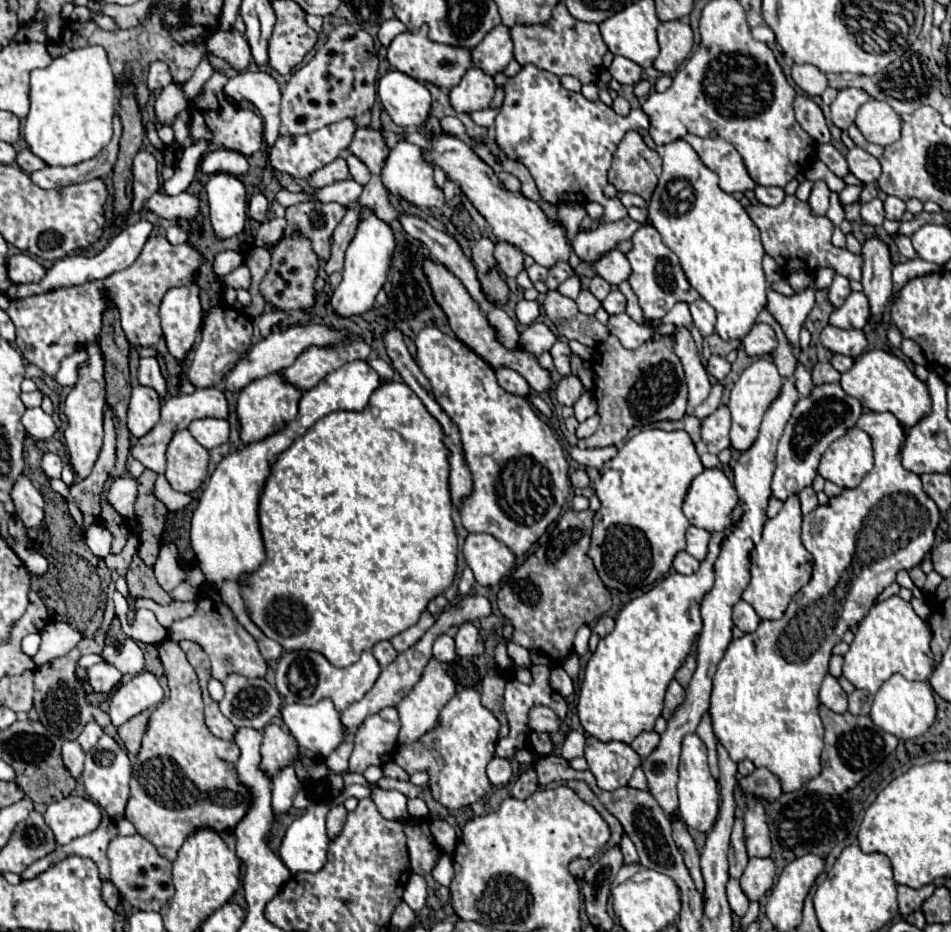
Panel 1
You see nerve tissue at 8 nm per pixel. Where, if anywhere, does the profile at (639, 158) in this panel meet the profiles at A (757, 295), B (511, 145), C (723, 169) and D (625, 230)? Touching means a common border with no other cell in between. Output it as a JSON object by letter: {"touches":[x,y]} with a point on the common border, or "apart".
{"A":{"touches":[659,176]},"B":{"touches":[615,151]},"C":"apart","D":"apart"}

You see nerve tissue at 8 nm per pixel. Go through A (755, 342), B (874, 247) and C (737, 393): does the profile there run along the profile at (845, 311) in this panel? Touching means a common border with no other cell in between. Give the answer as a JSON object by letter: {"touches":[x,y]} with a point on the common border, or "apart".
{"A":"apart","B":{"touches":[868,303]},"C":"apart"}

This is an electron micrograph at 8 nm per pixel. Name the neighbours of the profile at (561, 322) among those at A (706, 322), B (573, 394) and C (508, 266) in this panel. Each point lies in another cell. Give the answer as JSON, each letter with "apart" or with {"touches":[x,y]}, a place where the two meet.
{"A":"apart","B":"apart","C":"apart"}

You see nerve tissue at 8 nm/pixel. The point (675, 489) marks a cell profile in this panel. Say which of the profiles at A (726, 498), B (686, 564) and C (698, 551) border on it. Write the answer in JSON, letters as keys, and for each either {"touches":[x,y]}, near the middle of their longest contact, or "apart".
{"A":{"touches":[686,494]},"B":{"touches":[674,558]},"C":{"touches":[685,537]}}

